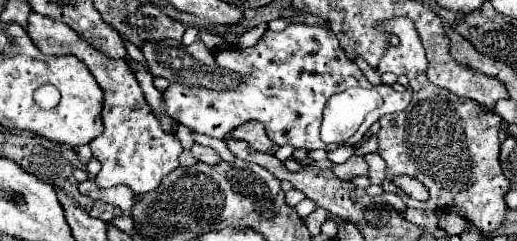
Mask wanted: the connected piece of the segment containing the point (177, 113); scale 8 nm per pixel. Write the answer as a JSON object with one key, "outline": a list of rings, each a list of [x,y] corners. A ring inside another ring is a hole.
{"outline":[[[293,23],[287,29],[275,33],[275,31],[265,31],[265,35],[259,39],[257,45],[249,49],[237,49],[229,47],[219,53],[215,53],[215,61],[219,67],[229,69],[237,75],[241,75],[241,83],[233,91],[211,91],[211,89],[197,89],[197,87],[185,87],[171,83],[163,91],[163,99],[167,105],[167,113],[181,125],[189,127],[191,131],[205,133],[215,139],[223,139],[229,131],[235,127],[255,119],[265,125],[265,131],[271,141],[277,145],[291,145],[291,147],[303,147],[303,149],[325,149],[331,151],[335,145],[325,145],[319,137],[319,127],[321,127],[321,113],[323,105],[329,101],[331,95],[345,91],[349,87],[373,87],[361,69],[349,61],[339,47],[339,41],[335,33],[325,27],[325,25],[303,25],[303,23]]]}

